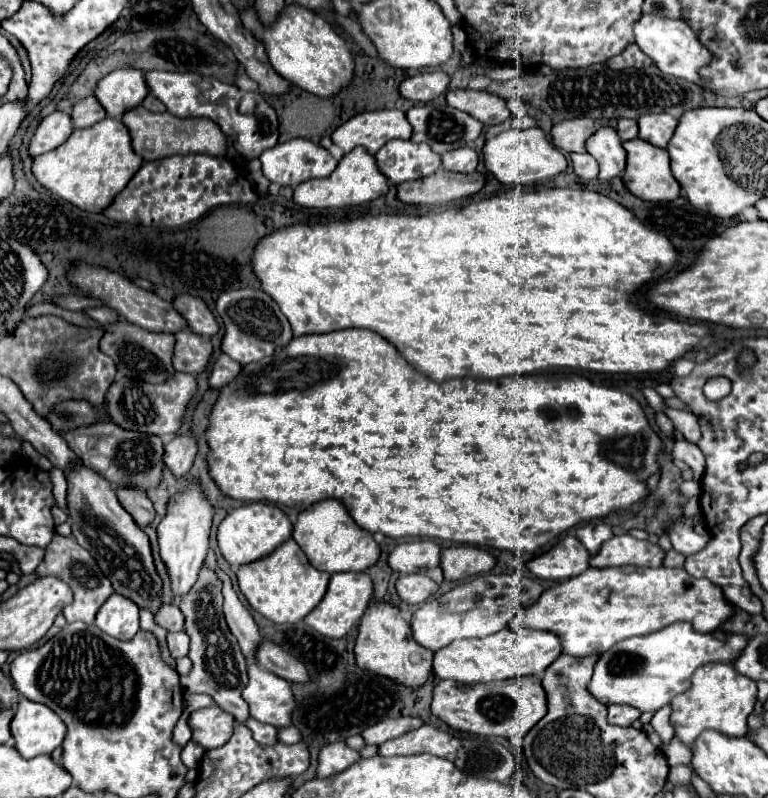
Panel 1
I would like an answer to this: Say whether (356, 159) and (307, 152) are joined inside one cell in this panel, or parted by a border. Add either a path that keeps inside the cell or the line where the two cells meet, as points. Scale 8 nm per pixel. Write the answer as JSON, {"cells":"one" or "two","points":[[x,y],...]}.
{"cells":"two","points":[[294,189],[297,186],[300,186],[302,183],[308,182],[312,179],[328,178],[337,169],[338,161]]}

